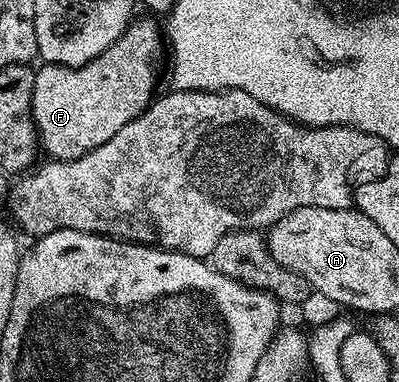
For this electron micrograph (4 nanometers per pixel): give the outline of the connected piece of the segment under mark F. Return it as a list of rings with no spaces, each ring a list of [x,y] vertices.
[[[144,17],[133,20],[129,24],[128,29],[114,43],[110,43],[110,47],[106,47],[106,51],[102,51],[102,55],[98,55],[90,63],[86,63],[80,69],[68,69],[64,65],[41,64],[34,72],[34,95],[32,96],[32,121],[36,124],[36,136],[40,139],[40,147],[49,158],[58,161],[73,161],[82,155],[86,155],[90,151],[94,151],[94,147],[102,147],[102,143],[106,143],[106,139],[114,139],[114,135],[118,135],[118,131],[122,131],[122,127],[126,127],[126,123],[130,123],[138,115],[142,115],[144,110],[152,104],[154,100],[154,92],[152,88],[156,85],[156,60],[160,57],[160,52],[165,52],[166,41],[162,36],[162,29],[155,25],[150,18]]]

